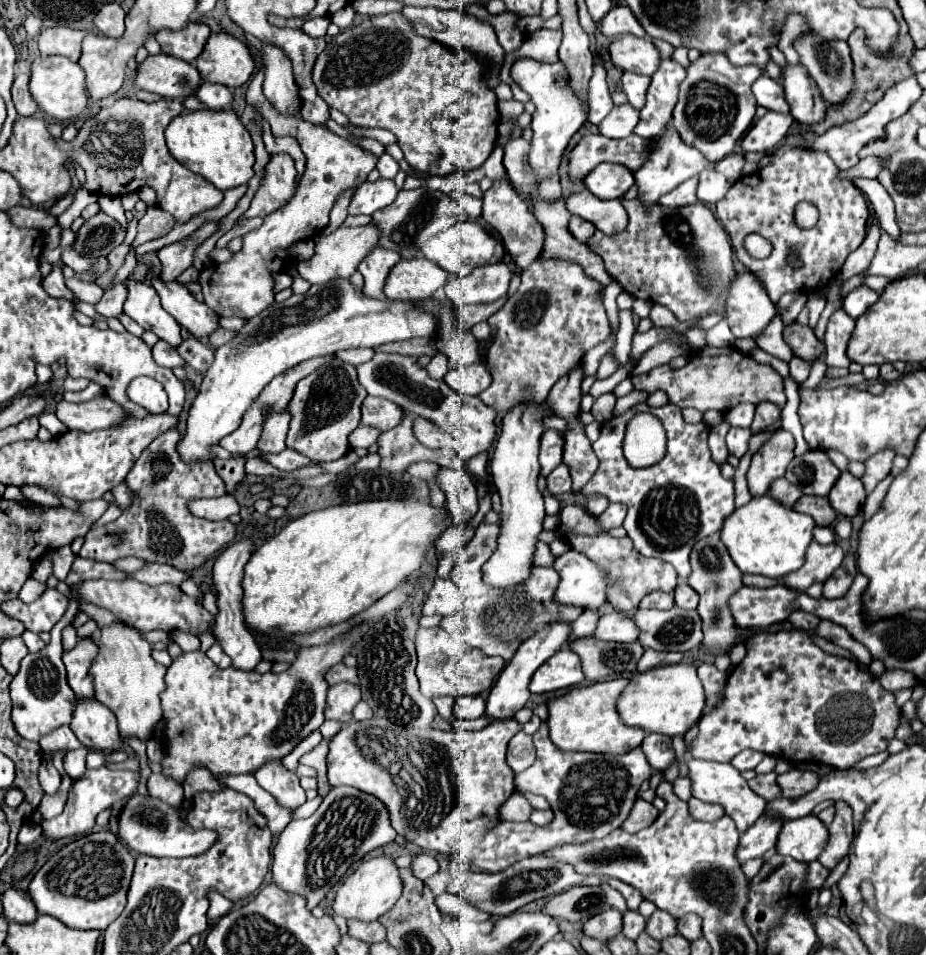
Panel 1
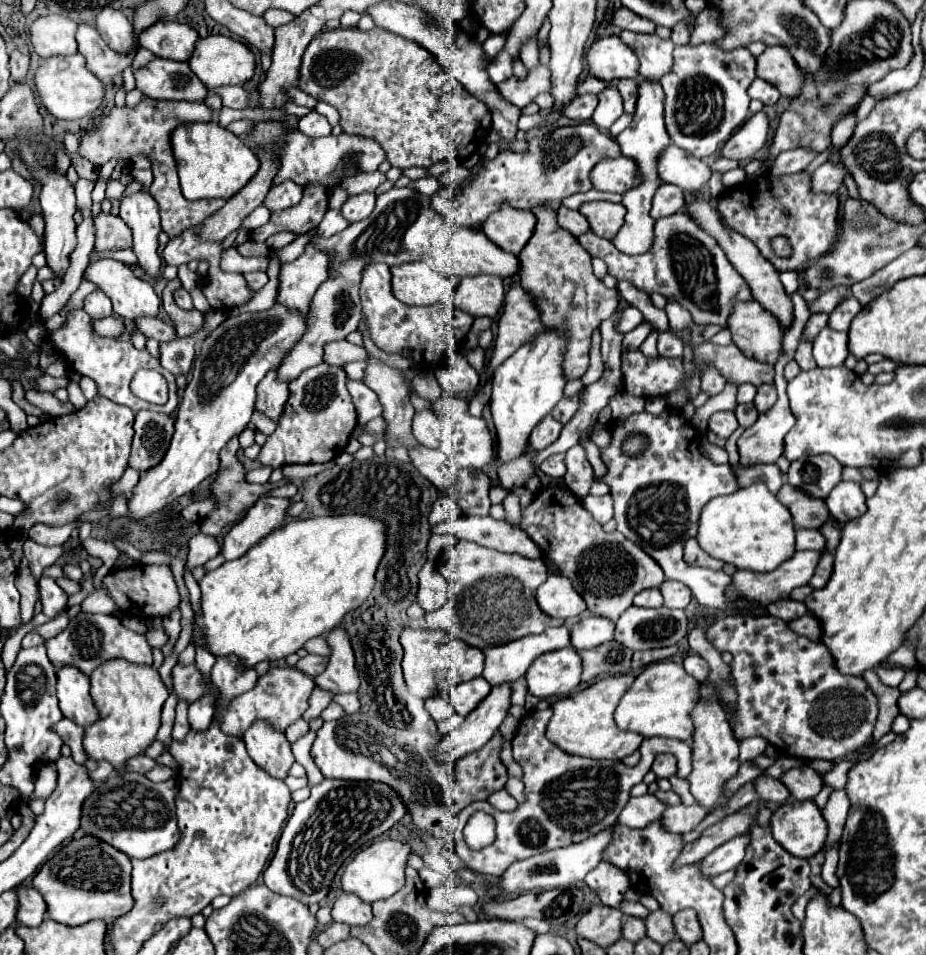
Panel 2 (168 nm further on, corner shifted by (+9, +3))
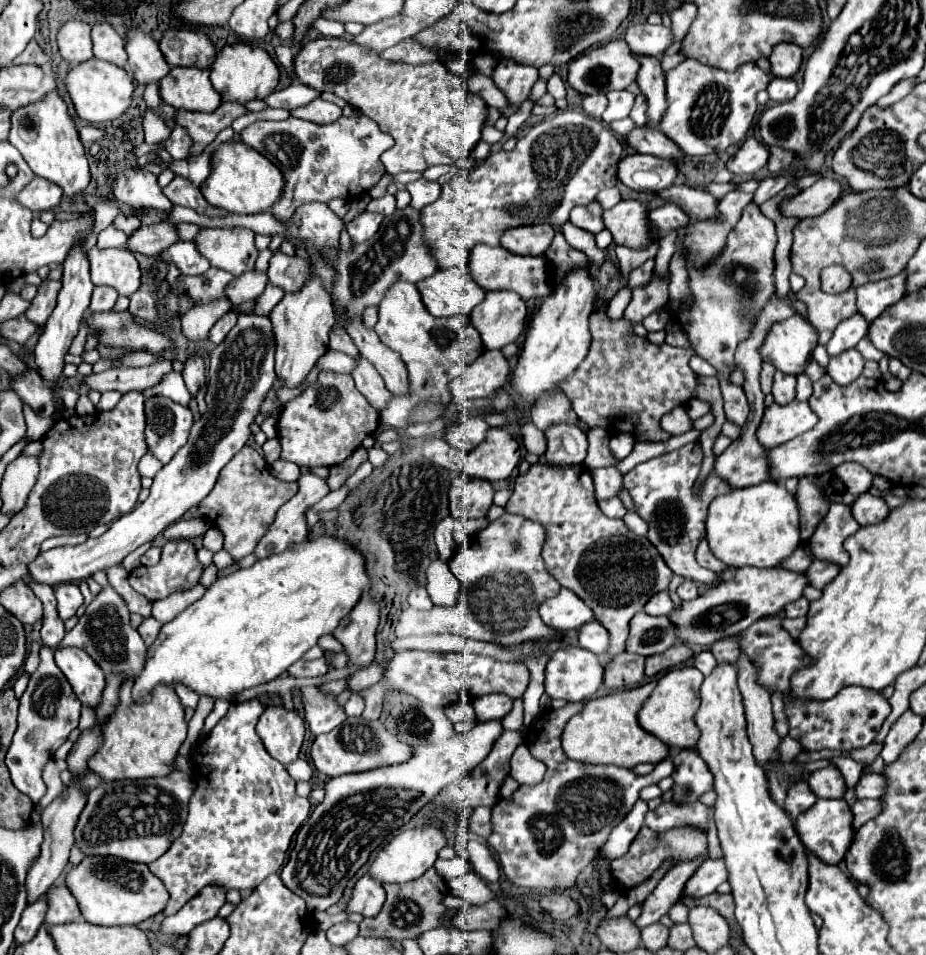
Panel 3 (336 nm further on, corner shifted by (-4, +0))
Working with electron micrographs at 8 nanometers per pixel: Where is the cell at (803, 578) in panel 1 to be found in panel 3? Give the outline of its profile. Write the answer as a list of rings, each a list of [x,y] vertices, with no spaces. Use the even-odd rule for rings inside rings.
[[[745,566],[737,570],[733,580],[711,584],[695,600],[681,602],[681,606],[669,614],[669,620],[675,626],[679,642],[711,646],[725,636],[733,636],[737,632],[747,630],[759,618],[775,616],[779,610],[783,610],[785,604],[799,600],[807,584],[809,582],[805,574],[789,572],[783,568],[755,570],[751,566]]]

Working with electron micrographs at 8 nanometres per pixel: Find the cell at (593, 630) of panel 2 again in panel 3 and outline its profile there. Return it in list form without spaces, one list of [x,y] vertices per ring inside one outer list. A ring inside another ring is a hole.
[[[597,620],[589,622],[579,630],[579,646],[591,650],[597,656],[601,656],[603,650],[607,650],[607,642],[607,630],[603,630],[603,626],[599,626]]]

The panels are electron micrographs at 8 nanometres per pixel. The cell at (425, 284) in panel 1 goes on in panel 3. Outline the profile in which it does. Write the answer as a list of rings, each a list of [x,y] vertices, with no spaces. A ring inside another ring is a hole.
[[[467,268],[437,270],[433,276],[417,284],[425,308],[433,316],[469,316],[483,302],[485,290],[475,284]]]

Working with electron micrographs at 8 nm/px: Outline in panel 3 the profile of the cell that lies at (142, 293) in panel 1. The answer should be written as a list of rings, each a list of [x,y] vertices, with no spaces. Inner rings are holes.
[[[97,248],[87,250],[91,282],[95,286],[113,286],[121,296],[131,296],[139,290],[141,270],[135,256],[127,248]]]

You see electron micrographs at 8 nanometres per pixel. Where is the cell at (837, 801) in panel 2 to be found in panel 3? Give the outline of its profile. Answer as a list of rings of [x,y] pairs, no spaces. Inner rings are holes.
[[[867,772],[863,774],[863,778],[859,780],[857,788],[855,788],[855,798],[879,798],[883,796],[887,788],[887,780],[881,772]]]

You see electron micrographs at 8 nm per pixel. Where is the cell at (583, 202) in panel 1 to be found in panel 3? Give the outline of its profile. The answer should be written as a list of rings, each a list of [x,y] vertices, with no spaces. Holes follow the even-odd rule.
[[[623,200],[605,210],[605,228],[613,234],[615,244],[643,250],[655,242],[653,224],[647,218],[647,208],[637,200]]]

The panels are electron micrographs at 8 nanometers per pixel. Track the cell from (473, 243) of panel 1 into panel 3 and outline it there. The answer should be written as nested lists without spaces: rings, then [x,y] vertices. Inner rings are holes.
[[[475,246],[471,250],[471,260],[469,260],[469,270],[471,276],[483,290],[487,292],[501,292],[501,290],[511,290],[519,294],[523,300],[531,298],[545,298],[547,294],[553,292],[553,282],[549,276],[549,264],[543,256],[515,256],[507,252],[505,248],[497,246]]]

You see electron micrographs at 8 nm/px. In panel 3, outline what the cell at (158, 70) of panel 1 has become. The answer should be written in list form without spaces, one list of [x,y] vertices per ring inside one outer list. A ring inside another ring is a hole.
[[[173,68],[159,84],[161,98],[183,110],[213,112],[221,104],[221,96],[215,92],[209,70],[199,68]]]

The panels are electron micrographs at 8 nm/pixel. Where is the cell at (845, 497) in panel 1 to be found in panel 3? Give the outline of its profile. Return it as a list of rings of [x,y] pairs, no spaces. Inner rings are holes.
[[[869,492],[867,494],[861,494],[855,504],[853,504],[853,516],[855,520],[861,524],[861,526],[871,526],[871,524],[879,524],[883,522],[887,516],[889,516],[889,506],[885,504],[883,498],[877,498],[877,496],[871,496]]]

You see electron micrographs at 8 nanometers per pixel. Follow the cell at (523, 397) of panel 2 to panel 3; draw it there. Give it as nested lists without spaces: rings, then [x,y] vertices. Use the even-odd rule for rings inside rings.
[[[573,266],[571,272],[563,276],[553,294],[549,294],[537,314],[533,316],[531,328],[527,332],[523,350],[519,354],[517,366],[513,370],[511,382],[515,390],[523,396],[527,404],[533,404],[543,392],[557,390],[557,384],[573,374],[575,366],[587,356],[591,334],[589,334],[589,314],[593,312],[595,284],[589,266]]]

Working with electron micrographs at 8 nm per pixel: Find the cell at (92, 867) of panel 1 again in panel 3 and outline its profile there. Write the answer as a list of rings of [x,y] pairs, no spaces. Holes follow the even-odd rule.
[[[83,858],[83,862],[71,868],[71,872],[65,876],[65,884],[75,894],[75,900],[83,912],[83,920],[97,926],[137,926],[139,922],[163,912],[169,900],[165,884],[145,864],[123,862],[121,858]]]

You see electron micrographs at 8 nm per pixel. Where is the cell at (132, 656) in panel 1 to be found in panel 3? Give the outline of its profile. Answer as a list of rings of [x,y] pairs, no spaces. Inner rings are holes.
[[[131,678],[123,684],[119,710],[107,722],[107,742],[103,742],[99,754],[91,760],[91,770],[101,780],[143,780],[143,778],[161,778],[175,772],[173,762],[179,754],[181,744],[187,738],[187,722],[183,718],[183,706],[175,690],[155,690],[155,698],[147,706],[131,706]]]

